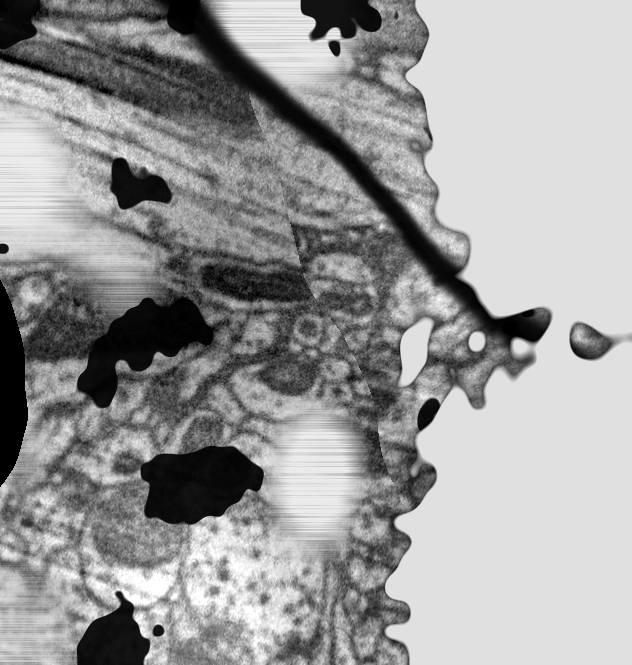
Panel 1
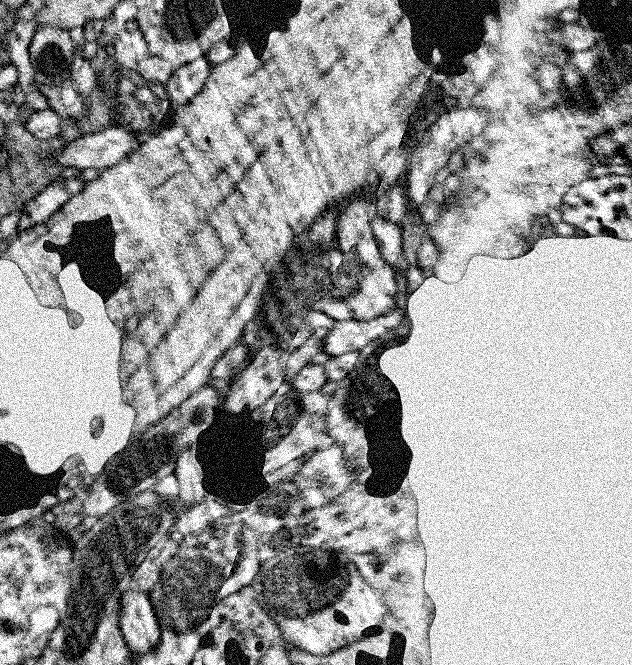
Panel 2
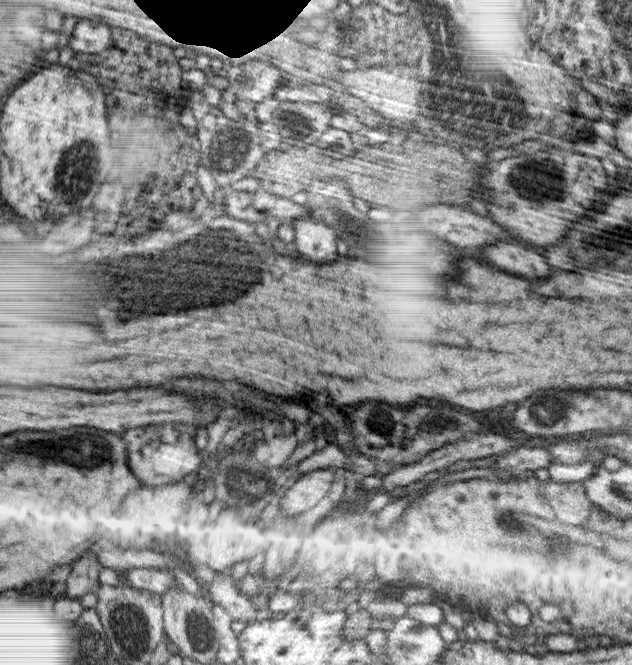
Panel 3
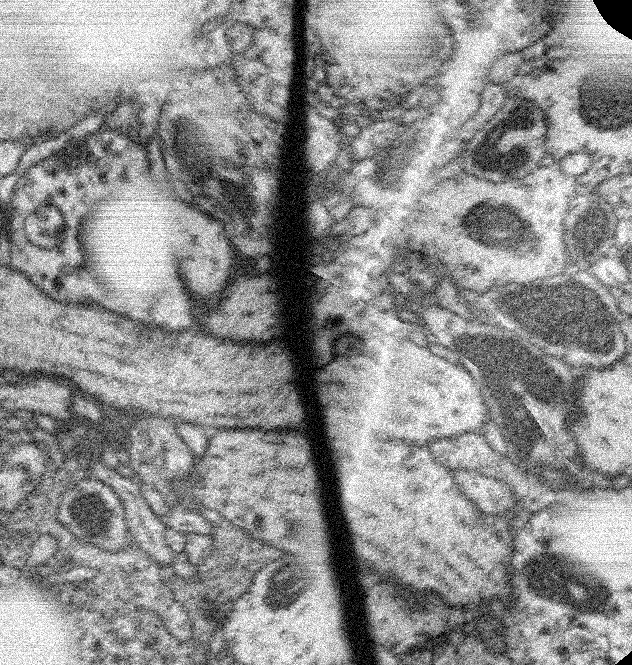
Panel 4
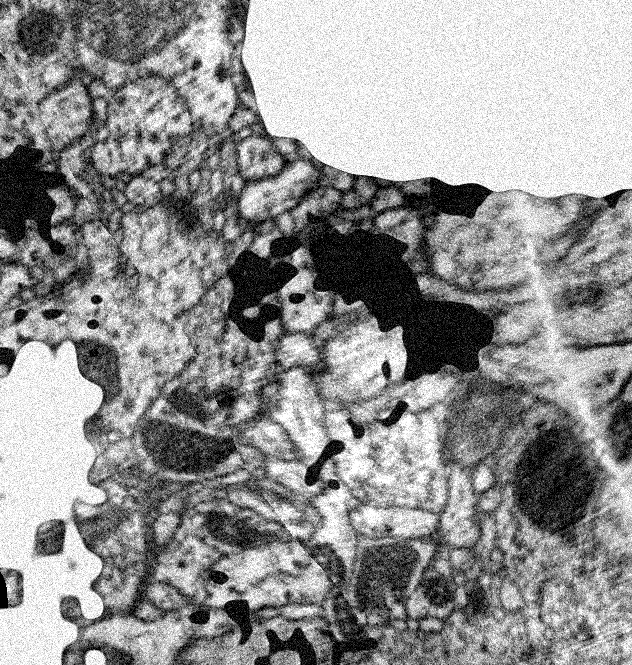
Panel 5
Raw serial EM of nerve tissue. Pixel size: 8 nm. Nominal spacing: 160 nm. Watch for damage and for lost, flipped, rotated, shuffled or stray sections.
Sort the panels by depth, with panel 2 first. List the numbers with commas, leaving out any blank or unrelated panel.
2, 1, 3, 5, 4

